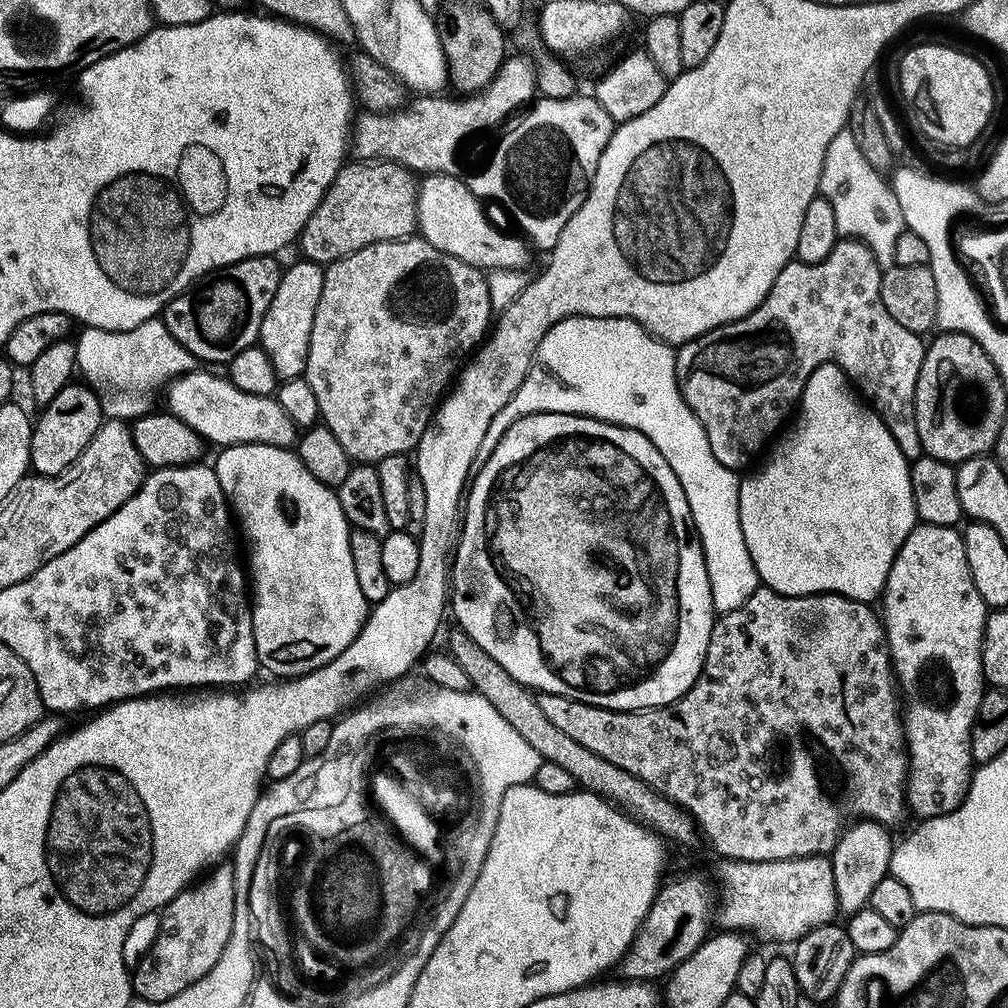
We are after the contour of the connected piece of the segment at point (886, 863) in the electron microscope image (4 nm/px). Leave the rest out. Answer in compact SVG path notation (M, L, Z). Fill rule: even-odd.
M860 820L841 832L839 842L830 853L837 906L841 913L853 914L860 908L867 908L870 894L874 894L874 886L878 886L878 882L889 875L894 840L888 837L888 832L885 825L875 820Z

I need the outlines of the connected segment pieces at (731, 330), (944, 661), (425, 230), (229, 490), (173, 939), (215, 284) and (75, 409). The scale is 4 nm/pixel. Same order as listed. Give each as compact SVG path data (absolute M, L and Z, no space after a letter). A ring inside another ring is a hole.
M860 240L837 242L832 253L817 264L807 264L793 258L788 261L787 266L778 274L778 278L774 278L774 286L770 286L770 294L767 298L748 317L736 321L735 324L724 324L721 328L710 330L690 342L679 345L676 352L676 381L686 406L690 406L690 410L694 410L694 414L702 422L709 440L713 442L719 442L719 440L752 440L756 435L770 435L788 415L790 415L789 417L793 415L813 370L823 364L836 364L858 389L859 395L884 419L890 434L894 434L894 442L898 442L898 446L907 460L910 462L919 460L924 455L924 447L918 438L916 387L918 386L918 370L922 370L922 358L924 357L926 344L925 341L920 341L923 340L921 333L906 330L906 326L902 326L899 322L894 322L894 318L890 318L890 314L882 302L882 290L880 289L881 271L881 261L876 260L871 250ZM751 323L756 324L756 341L752 341Z
M917 523L912 532L902 542L894 562L890 566L890 574L884 583L882 601L882 623L884 635L888 638L888 654L892 657L892 670L896 678L899 691L902 693L902 723L904 726L904 742L908 749L908 782L906 785L906 804L916 818L930 816L945 816L954 811L964 801L968 792L968 784L972 781L974 761L972 758L972 727L980 709L980 703L986 691L986 681L982 670L982 642L984 641L984 627L990 611L985 604L982 594L978 594L978 586L974 586L974 578L970 574L970 566L966 562L964 537L955 527L947 528L937 524Z
M428 174L419 181L416 194L416 222L423 239L438 250L481 270L504 269L510 273L524 270L533 253L527 243L503 236L496 228L484 228L484 208L463 179Z
M235 444L220 448L218 454L220 457L214 461L218 482L234 513L243 543L248 543L246 568L254 585L252 625L259 667L273 672L276 678L310 674L338 658L368 619L370 605L358 587L354 558L350 558L349 522L342 514L335 491L318 482L295 451L265 444Z
M224 862L165 904L159 913L160 929L156 932L156 941L131 973L133 993L155 1006L182 994L182 990L201 980L214 962L222 958L222 950L226 950L232 927L237 923L234 918L235 901L232 866Z
M275 255L271 256L251 256L245 260L240 260L237 264L230 264L227 268L217 271L215 274L200 277L191 288L188 288L182 294L178 294L165 306L162 313L162 319L169 330L170 334L178 340L178 342L189 351L189 354L195 356L197 361L206 363L208 366L216 366L212 364L220 364L220 366L227 365L228 361L234 359L242 350L253 347L259 341L260 327L262 326L262 318L266 318L266 310L270 310L270 302L274 302L274 294L278 294L278 282L280 281L280 273L282 271L282 264L276 261Z
M87 383L67 384L51 402L43 405L40 417L35 417L30 442L31 471L38 476L62 474L86 450L102 423L102 400L91 392Z

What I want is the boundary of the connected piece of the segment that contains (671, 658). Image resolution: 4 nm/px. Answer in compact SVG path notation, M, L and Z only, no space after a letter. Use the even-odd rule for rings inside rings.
M545 410L545 411L543 411L543 412L533 412L533 413L532 413L532 415L530 415L530 416L524 416L524 417L523 417L523 418L522 418L522 419L521 419L521 420L519 420L519 421L518 421L518 422L514 422L514 423L513 423L513 424L512 424L512 425L511 425L511 426L509 426L509 427L508 427L508 428L507 428L507 429L506 429L506 431L504 431L504 433L503 433L503 434L502 434L502 438L501 438L501 439L500 439L500 440L497 440L497 442L496 442L496 446L495 446L495 448L493 448L493 449L492 449L492 452L491 452L491 454L489 454L489 455L488 455L488 456L487 456L487 458L486 458L486 459L485 459L485 460L484 460L484 461L483 461L483 463L481 463L481 464L480 464L480 465L479 465L479 468L478 468L478 471L477 471L477 472L476 472L476 473L475 473L475 475L473 475L473 476L472 476L472 477L471 477L471 480L470 480L470 487L469 487L469 488L468 488L468 489L467 489L467 492L466 492L466 503L465 503L465 504L464 504L464 505L463 505L463 508L462 508L462 527L461 527L461 529L460 529L460 535L459 535L459 537L458 537L458 539L457 539L457 542L456 542L456 547L455 547L455 549L454 549L454 559L453 559L453 560L452 560L452 561L451 561L451 564L450 564L450 592L451 592L451 596L450 596L450 612L451 612L451 615L452 615L452 612L453 612L453 614L454 614L454 615L456 615L456 620L457 620L457 622L458 622L458 623L460 623L460 624L457 624L457 625L459 625L459 627L460 627L460 628L461 628L461 629L462 629L462 630L463 630L463 632L464 632L464 633L465 633L465 634L466 634L466 635L468 635L468 636L469 636L469 637L470 637L470 638L474 638L474 642L478 642L478 646L482 646L482 650L486 650L486 654L490 654L490 658L494 658L494 662L498 662L498 666L502 666L502 670L506 670L506 674L510 674L510 678L514 678L514 679L515 679L515 680L516 680L516 681L517 681L517 682L518 682L518 683L519 683L519 684L523 684L523 685L524 685L524 687L525 687L525 688L527 688L527 689L529 689L529 690L535 690L535 691L536 691L536 692L537 692L537 693L542 693L542 692L549 692L549 693L550 693L550 694L562 694L562 695L563 695L563 696L565 696L565 697L566 697L566 698L574 698L574 699L575 699L575 700L581 700L581 701L582 701L582 702L586 702L586 703L587 703L587 704L593 704L593 705L594 705L594 706L598 706L598 707L599 707L599 708L613 708L613 709L614 709L614 710L618 710L618 711L619 711L619 712L635 712L635 711L637 711L637 710L639 710L639 709L641 709L641 708L661 708L661 706L662 706L662 705L664 705L664 704L672 704L672 703L673 703L673 702L674 702L674 701L676 701L676 700L680 700L680 699L682 699L682 697L684 697L684 695L686 695L686 694L687 694L687 692L689 692L689 690L690 690L690 689L691 689L691 688L692 688L692 687L693 687L693 686L694 686L694 682L695 682L695 681L696 681L696 679L697 679L697 678L698 678L698 674L699 674L699 673L700 673L700 671L701 671L701 670L702 670L702 666L703 666L703 665L704 665L704 659L705 659L705 658L706 658L706 646L707 646L707 645L708 645L708 643L709 643L709 642L710 642L710 630L711 630L711 629L712 629L712 625L713 625L713 623L714 623L714 609L713 609L713 606L712 606L712 591L711 591L711 590L710 590L710 578L709 578L709 577L708 577L708 571L707 571L707 570L706 570L706 562L705 562L705 561L704 561L704 548L703 548L703 547L702 547L702 546L701 546L701 544L700 544L700 537L699 537L699 536L697 536L697 534L696 534L696 525L695 525L695 524L693 524L693 523L692 523L692 511L691 511L691 510L690 510L690 506L689 506L689 505L688 505L688 499L687 499L687 498L686 498L686 494L685 494L685 493L684 493L684 491L683 491L683 490L682 490L682 486L681 486L681 485L680 485L680 483L679 483L679 482L678 482L678 478L677 478L677 477L676 477L676 475L675 475L675 474L674 474L674 470L670 470L670 466L669 466L669 465L668 465L668 463L667 463L667 462L666 462L666 458L662 458L662 456L661 456L661 455L660 455L660 452L659 452L659 451L658 451L658 449L656 449L656 447L655 447L655 446L654 446L654 442L650 442L650 438L646 438L646 437L645 437L645 436L644 436L644 435L643 435L643 434L641 434L641 432L639 432L639 431L638 431L638 430L634 430L634 429L633 429L633 428L623 428L623 426L622 426L622 425L621 425L621 424L611 424L611 423L610 423L610 422L606 422L606 421L605 421L605 420L596 420L596 419L595 419L595 418L593 418L593 416L575 416L575 415L574 415L574 414L566 414L566 413L565 413L565 412L557 412L557 411L555 411L555 410ZM666 596L670 596L670 600L674 600L674 608L668 608L668 606L666 606L666 604L664 604L664 600L666 600ZM642 598L644 598L644 600L648 600L648 598L650 598L650 600L658 600L658 602L654 602L654 604L646 604L646 602L644 602L644 604L642 604Z

